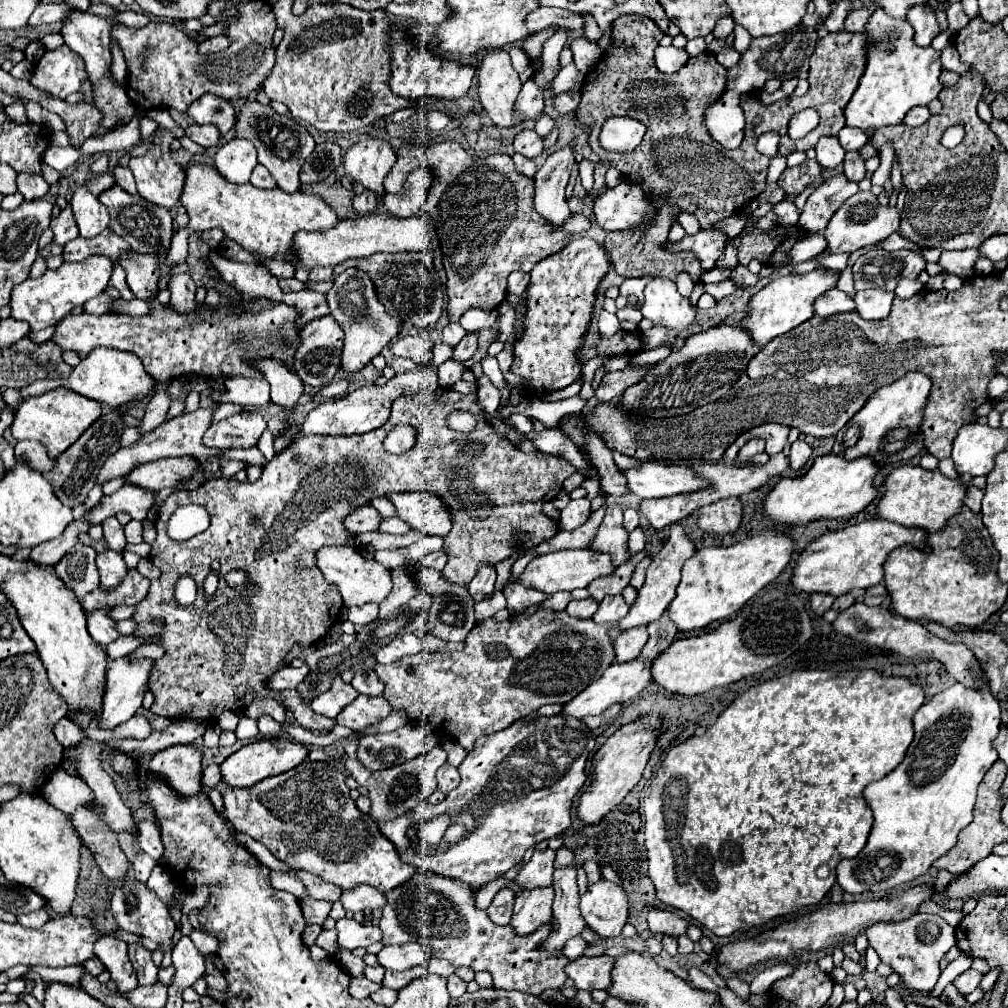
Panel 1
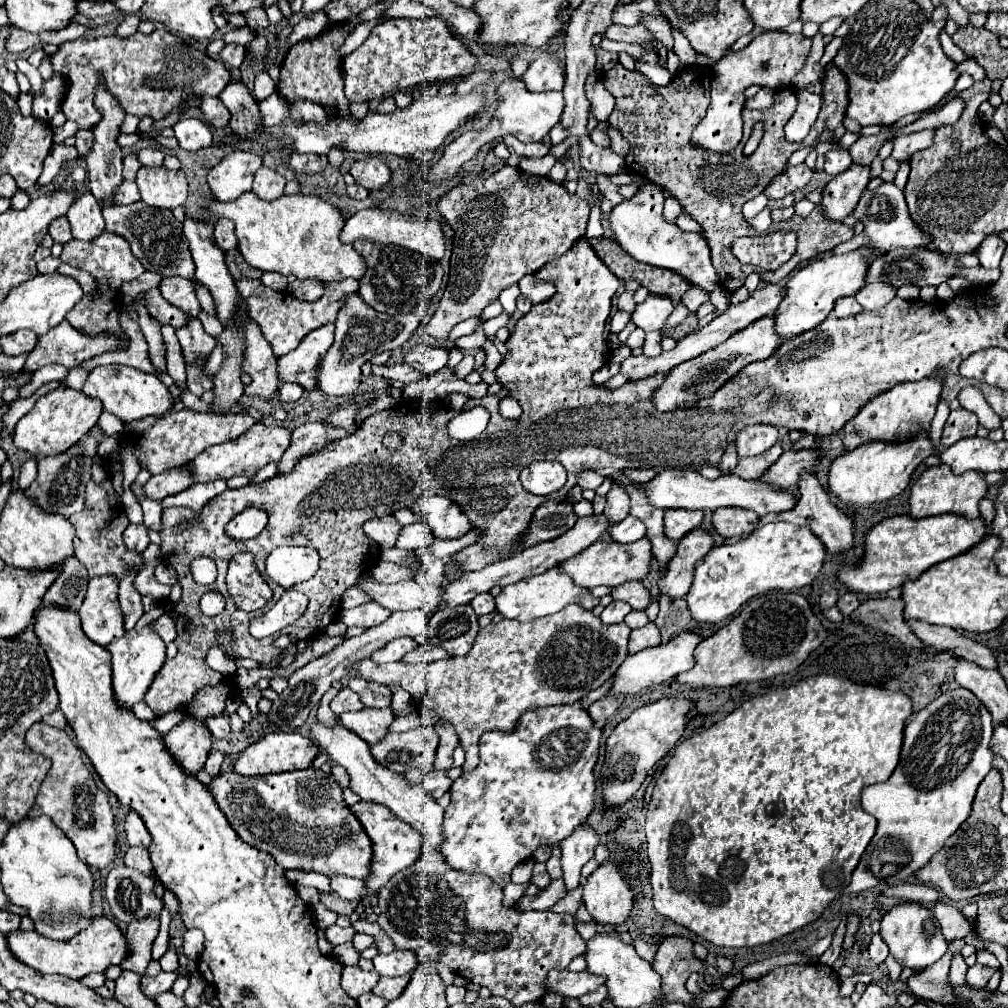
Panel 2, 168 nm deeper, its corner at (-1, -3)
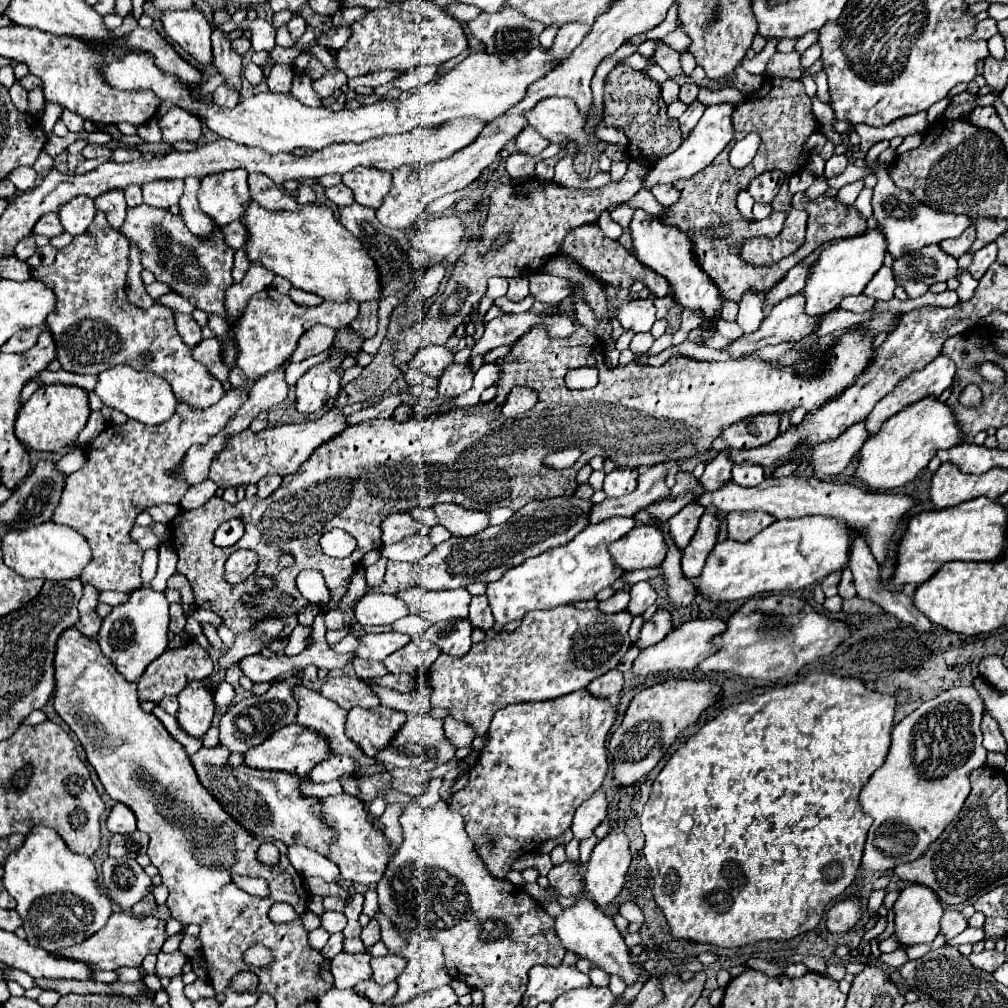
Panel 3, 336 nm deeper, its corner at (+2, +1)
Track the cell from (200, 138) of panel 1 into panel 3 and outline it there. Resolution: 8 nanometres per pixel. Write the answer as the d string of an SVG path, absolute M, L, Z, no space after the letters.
M179 108L169 110L159 120L159 128L163 134L163 142L167 142L167 144L179 142L179 140L197 142L201 138L201 122L193 114L183 112Z

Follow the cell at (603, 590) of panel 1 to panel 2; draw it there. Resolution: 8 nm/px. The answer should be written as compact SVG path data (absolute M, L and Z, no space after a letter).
M632 580L632 582L624 582L622 586L612 588L610 596L612 596L614 600L628 602L634 610L644 610L644 608L648 606L648 602L650 602L650 594L648 594L648 590L646 590L640 582L636 582L636 580Z

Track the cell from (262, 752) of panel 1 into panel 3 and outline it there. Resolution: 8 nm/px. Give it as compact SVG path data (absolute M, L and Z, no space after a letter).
M295 722L285 728L279 728L263 744L251 748L245 754L245 764L251 768L259 768L259 770L279 770L279 772L289 772L297 776L307 776L313 766L317 766L319 762L327 758L331 758L331 748L329 748L327 738L323 734L317 734L313 728L301 726Z

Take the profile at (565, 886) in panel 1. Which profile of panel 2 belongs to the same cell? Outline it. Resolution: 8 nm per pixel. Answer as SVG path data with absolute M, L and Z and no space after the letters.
M586 824L578 826L574 834L560 842L562 848L562 880L566 884L566 892L572 892L580 882L580 868L594 856L594 848L598 846L598 836Z

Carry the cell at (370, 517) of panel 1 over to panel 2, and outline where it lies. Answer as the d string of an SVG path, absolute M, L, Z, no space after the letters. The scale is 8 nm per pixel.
M392 514L390 516L382 516L382 518L372 518L372 520L368 520L364 524L366 536L370 536L372 540L376 540L382 550L394 546L400 528L402 526L396 522L396 518Z

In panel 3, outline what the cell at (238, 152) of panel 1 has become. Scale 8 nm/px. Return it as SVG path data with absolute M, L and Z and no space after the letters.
M229 170L227 174L211 174L211 178L203 178L197 200L201 210L217 226L225 226L241 218L251 202L247 172Z

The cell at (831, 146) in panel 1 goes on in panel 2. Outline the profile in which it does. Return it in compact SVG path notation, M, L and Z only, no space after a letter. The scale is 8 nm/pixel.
M834 148L834 150L828 150L824 154L824 158L826 158L824 172L830 174L830 176L836 176L836 174L840 174L840 172L844 172L844 170L848 170L852 166L852 158L850 158L848 150Z

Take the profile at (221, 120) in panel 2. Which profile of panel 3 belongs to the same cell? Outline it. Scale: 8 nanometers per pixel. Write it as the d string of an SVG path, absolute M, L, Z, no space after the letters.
M221 84L221 86L213 92L213 102L215 102L217 106L231 108L231 106L235 106L235 104L239 102L239 92L233 90L233 88L229 88L229 86L225 86L225 84Z

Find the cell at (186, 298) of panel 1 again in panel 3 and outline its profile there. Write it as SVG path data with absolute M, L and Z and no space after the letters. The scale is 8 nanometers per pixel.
M203 340L193 350L193 358L205 364L219 382L225 382L229 378L229 366L223 362L223 346L219 340Z

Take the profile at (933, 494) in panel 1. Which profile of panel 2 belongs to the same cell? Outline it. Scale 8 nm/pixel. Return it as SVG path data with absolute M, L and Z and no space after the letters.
M940 464L934 468L928 468L920 474L920 478L910 488L910 504L908 504L908 516L910 518L926 518L926 516L938 516L938 514L956 514L966 520L978 518L978 500L986 494L988 484L984 482L982 474L978 472L964 472L954 474L950 466Z

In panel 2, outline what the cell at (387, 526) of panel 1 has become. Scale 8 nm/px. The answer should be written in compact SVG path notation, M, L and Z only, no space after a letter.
M418 522L418 524L408 524L400 530L398 540L396 540L396 548L418 550L418 548L430 546L432 542L434 542L432 530L426 526L426 522Z

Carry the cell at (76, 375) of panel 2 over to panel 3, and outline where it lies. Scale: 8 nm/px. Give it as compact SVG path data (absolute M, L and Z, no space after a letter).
M95 212L89 228L75 236L73 242L57 252L57 258L49 266L31 270L31 278L43 282L55 292L57 304L53 314L47 316L47 328L57 344L57 350L77 350L77 374L101 374L117 364L129 364L135 370L149 370L165 378L179 402L189 404L195 410L209 408L219 402L225 394L221 382L209 374L209 370L191 358L191 350L181 340L175 328L175 314L169 308L137 308L127 300L125 276L129 268L129 242L119 232L107 226L103 212Z

